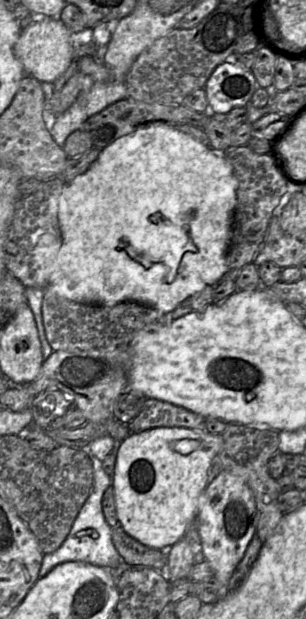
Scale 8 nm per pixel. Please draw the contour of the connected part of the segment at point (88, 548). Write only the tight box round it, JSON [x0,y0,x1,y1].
[39,458,123,577]

